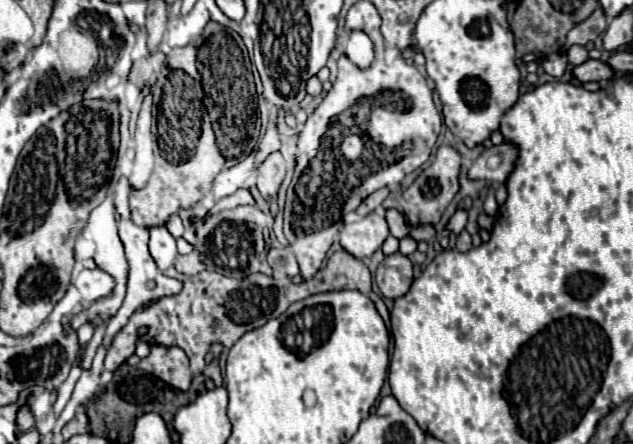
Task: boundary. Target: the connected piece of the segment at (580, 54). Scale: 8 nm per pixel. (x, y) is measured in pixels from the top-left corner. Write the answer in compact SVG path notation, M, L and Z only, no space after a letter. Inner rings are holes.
M572 46L572 48L568 48L568 62L572 66L580 66L586 60L588 60L588 50L584 46Z

